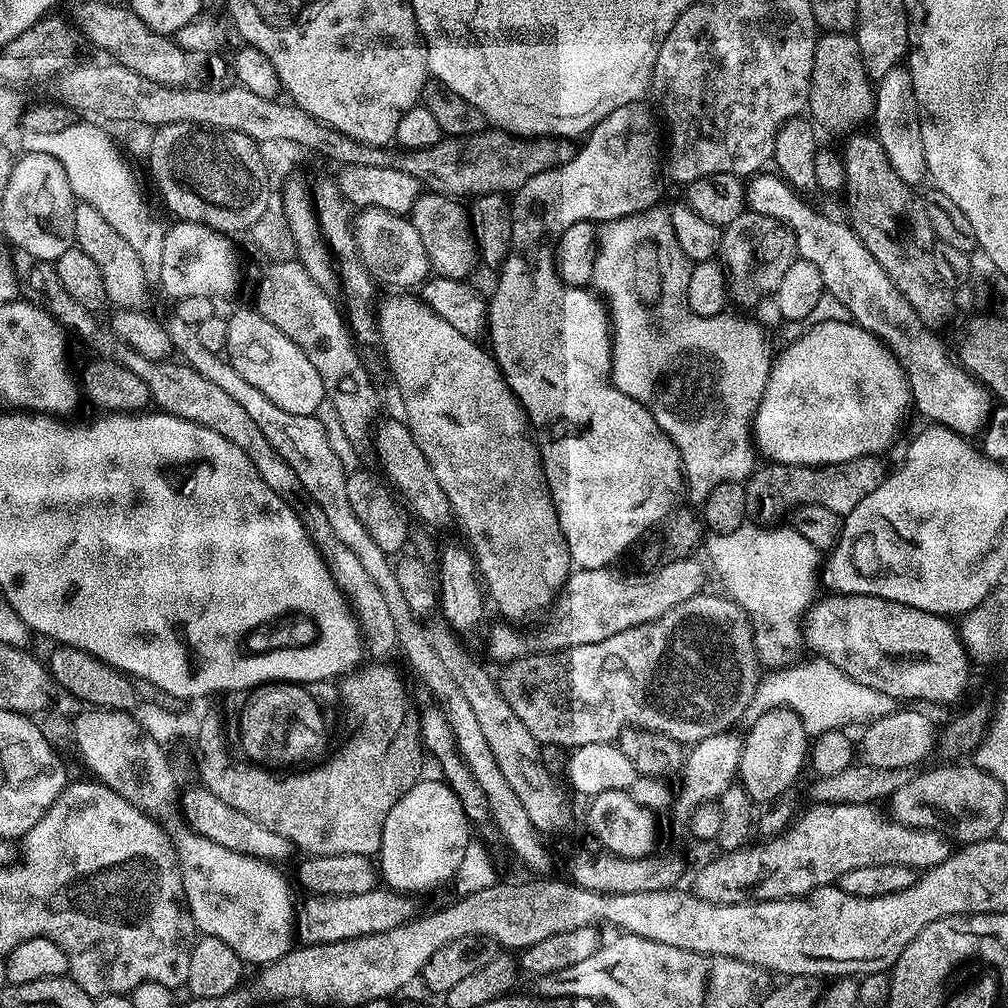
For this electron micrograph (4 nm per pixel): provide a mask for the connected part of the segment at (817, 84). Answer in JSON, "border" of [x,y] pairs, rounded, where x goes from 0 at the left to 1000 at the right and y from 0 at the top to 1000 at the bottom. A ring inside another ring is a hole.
{"border":[[[817,32],[811,39],[808,50],[808,65],[801,105],[805,118],[814,128],[822,127],[825,131],[835,131],[839,127],[847,129],[851,123],[860,124],[864,120],[867,104],[869,104],[867,83],[855,65],[848,35],[840,32]]]}

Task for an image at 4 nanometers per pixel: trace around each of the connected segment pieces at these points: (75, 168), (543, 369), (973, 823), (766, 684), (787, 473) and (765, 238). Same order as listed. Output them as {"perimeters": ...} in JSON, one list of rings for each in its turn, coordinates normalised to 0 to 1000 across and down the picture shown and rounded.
{"perimeters":[[[[72,121],[63,129],[56,133],[36,133],[24,131],[25,152],[41,151],[46,155],[53,155],[65,169],[65,177],[71,186],[71,193],[76,199],[93,204],[118,232],[129,240],[129,244],[145,259],[146,265],[158,267],[161,256],[161,239],[164,225],[151,218],[147,206],[135,185],[135,179],[126,163],[119,159],[117,152],[111,148],[107,135],[98,127],[95,121],[79,123]]],[[[632,101],[613,105],[613,109],[609,109],[588,125],[587,130],[582,132],[581,138],[578,140],[580,143],[568,150],[565,161],[553,163],[552,166],[542,169],[538,173],[530,173],[530,177],[526,177],[526,181],[522,181],[519,187],[515,187],[507,195],[508,245],[504,247],[504,257],[495,263],[496,275],[493,276],[492,287],[489,288],[488,294],[486,293],[484,298],[482,333],[483,336],[488,336],[486,348],[492,356],[492,362],[496,364],[500,378],[506,383],[506,387],[512,392],[520,408],[524,410],[524,420],[530,426],[530,436],[536,445],[538,462],[548,497],[552,503],[554,518],[558,522],[563,549],[571,563],[601,563],[610,561],[611,555],[623,543],[624,547],[643,525],[649,523],[658,512],[662,512],[676,499],[681,488],[679,463],[675,457],[675,447],[671,445],[669,438],[659,430],[657,423],[653,423],[653,419],[649,419],[649,415],[645,411],[645,407],[641,407],[641,403],[637,403],[629,395],[617,391],[617,387],[613,387],[607,382],[607,319],[600,299],[590,289],[584,288],[582,285],[565,284],[557,276],[552,267],[552,241],[558,236],[562,224],[569,224],[569,220],[581,220],[582,218],[615,220],[625,212],[639,210],[656,201],[657,143],[655,147],[655,135],[651,132],[651,119],[647,116],[648,108],[646,106],[643,108],[641,104],[642,102]]],[[[937,756],[932,760],[934,762],[925,762],[922,766],[910,765],[909,771],[889,786],[889,812],[906,821],[924,821],[944,831],[949,829],[953,838],[985,832],[992,824],[994,804],[998,800],[998,787],[994,784],[994,776],[990,776],[990,772],[969,762],[964,756]]],[[[810,651],[806,655],[761,668],[745,693],[739,713],[746,717],[764,704],[781,701],[794,712],[803,731],[812,732],[841,717],[862,718],[890,705],[891,696],[882,689],[847,677],[821,654]]],[[[872,451],[847,454],[838,460],[767,460],[765,458],[751,463],[740,477],[740,506],[743,513],[754,518],[766,518],[770,511],[779,504],[785,505],[792,500],[811,500],[819,502],[819,506],[827,506],[840,510],[859,494],[859,490],[867,490],[871,482],[875,482],[879,465]]],[[[740,208],[728,220],[717,223],[714,231],[713,257],[722,271],[722,292],[727,303],[749,308],[757,297],[776,284],[776,275],[790,259],[790,236],[775,220],[760,212]]]]}

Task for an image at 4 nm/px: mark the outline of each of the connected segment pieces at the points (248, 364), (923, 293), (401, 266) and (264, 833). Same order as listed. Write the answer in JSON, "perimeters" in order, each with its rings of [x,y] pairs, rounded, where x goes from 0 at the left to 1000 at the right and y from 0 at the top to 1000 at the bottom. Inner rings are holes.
{"perimeters":[[[[249,305],[226,313],[228,335],[224,346],[224,355],[255,387],[260,387],[272,403],[280,403],[284,411],[297,413],[313,413],[317,402],[322,400],[321,380],[319,371],[312,365],[312,359],[304,355],[304,351],[276,323],[264,319],[260,312],[256,312]]],[[[845,133],[842,135],[845,135],[842,137],[841,140],[838,141],[837,143],[837,148],[835,148],[835,154],[837,157],[837,164],[839,165],[839,195],[841,194],[841,214],[839,213],[839,218],[840,221],[845,223],[845,227],[849,229],[851,232],[851,236],[855,240],[855,244],[859,244],[859,248],[863,248],[863,252],[867,252],[867,257],[871,259],[871,264],[875,264],[875,268],[879,268],[879,272],[883,272],[883,280],[887,280],[887,284],[891,284],[891,288],[895,292],[895,296],[899,296],[899,300],[903,300],[903,304],[907,304],[907,308],[909,311],[911,311],[914,315],[916,315],[917,320],[922,322],[922,323],[929,323],[929,320],[932,319],[933,316],[936,315],[937,313],[937,306],[940,306],[944,302],[944,294],[945,291],[941,289],[941,287],[937,285],[937,282],[934,280],[934,278],[931,276],[931,268],[927,268],[927,252],[925,251],[925,244],[926,242],[930,241],[930,236],[927,231],[925,231],[925,225],[923,224],[923,212],[919,212],[919,204],[917,203],[917,199],[915,197],[914,191],[909,191],[912,190],[906,184],[900,183],[899,181],[895,181],[895,177],[891,177],[891,173],[887,173],[887,165],[883,165],[883,161],[879,157],[879,149],[875,149],[875,145],[871,140],[869,139],[868,134],[861,133],[861,135],[847,135],[851,133]]],[[[378,206],[360,207],[352,215],[351,228],[361,263],[376,281],[391,284],[393,288],[409,288],[426,277],[429,270],[426,252],[406,215]]],[[[192,778],[179,794],[179,802],[185,818],[194,828],[204,830],[218,839],[224,840],[232,846],[242,846],[248,850],[256,850],[265,855],[274,855],[274,852],[289,846],[290,840],[284,831],[265,823],[258,815],[248,812],[246,808],[225,800],[214,788],[201,779]]]]}

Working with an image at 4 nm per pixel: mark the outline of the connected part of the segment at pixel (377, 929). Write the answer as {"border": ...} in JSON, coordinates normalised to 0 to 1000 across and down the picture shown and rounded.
{"border":[[[374,879],[363,887],[346,889],[305,890],[302,898],[297,898],[292,909],[292,929],[299,938],[330,937],[340,933],[350,933],[356,929],[379,927],[391,923],[396,917],[410,912],[409,897],[404,888],[396,887],[381,879]]]}

